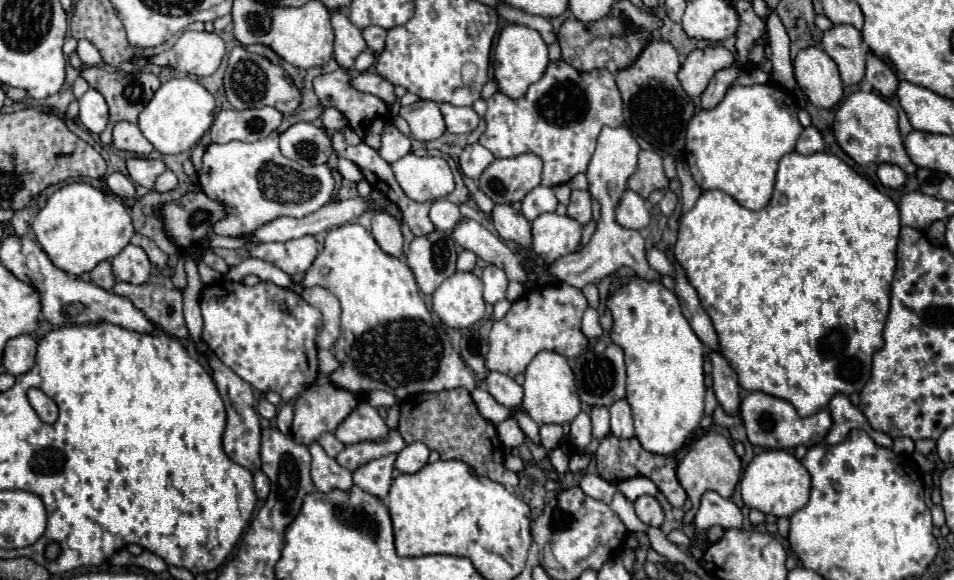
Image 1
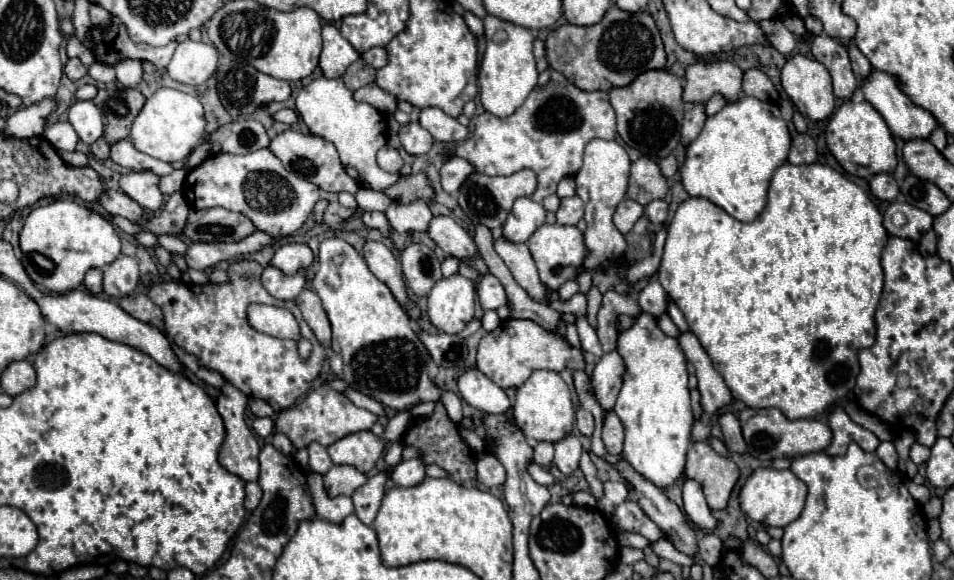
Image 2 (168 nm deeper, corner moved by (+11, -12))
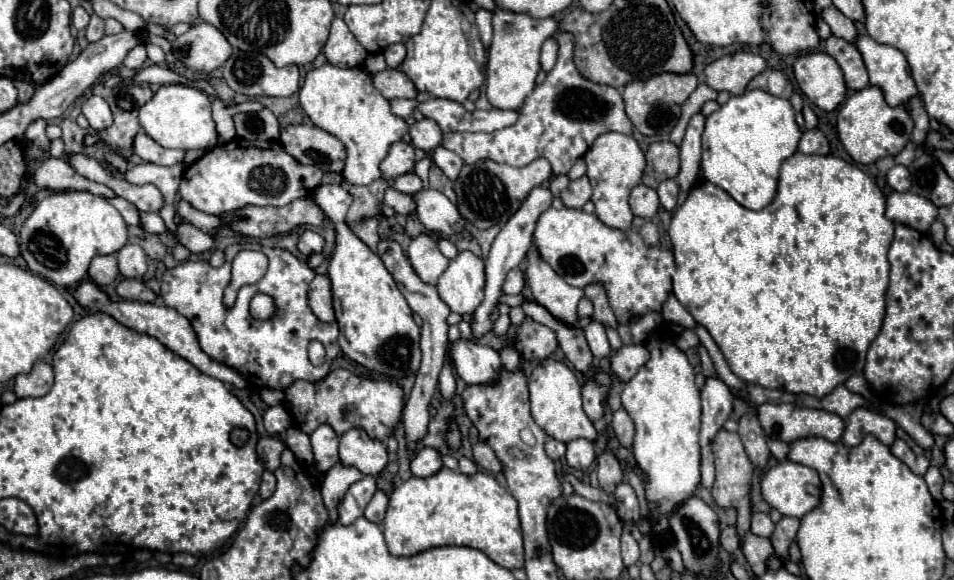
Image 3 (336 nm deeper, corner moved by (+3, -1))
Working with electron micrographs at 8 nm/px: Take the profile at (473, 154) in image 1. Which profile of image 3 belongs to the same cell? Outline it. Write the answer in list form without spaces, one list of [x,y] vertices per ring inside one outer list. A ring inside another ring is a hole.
[[[438,146],[438,148],[432,152],[432,160],[434,160],[434,164],[436,164],[450,180],[456,180],[458,174],[460,174],[460,170],[462,170],[462,166],[464,166],[464,160],[462,160],[458,154],[454,154],[454,152],[450,152],[450,150],[442,148],[442,146]]]

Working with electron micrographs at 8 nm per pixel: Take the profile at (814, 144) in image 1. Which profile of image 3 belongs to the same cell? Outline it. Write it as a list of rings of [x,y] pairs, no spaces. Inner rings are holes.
[[[814,128],[814,130],[806,130],[802,134],[798,150],[804,154],[828,154],[830,148],[828,148],[826,136],[818,128]]]

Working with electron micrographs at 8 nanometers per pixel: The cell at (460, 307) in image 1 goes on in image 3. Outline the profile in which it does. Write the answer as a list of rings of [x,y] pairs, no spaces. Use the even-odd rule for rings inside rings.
[[[460,252],[450,260],[436,288],[452,312],[472,314],[484,300],[484,260],[472,252]]]

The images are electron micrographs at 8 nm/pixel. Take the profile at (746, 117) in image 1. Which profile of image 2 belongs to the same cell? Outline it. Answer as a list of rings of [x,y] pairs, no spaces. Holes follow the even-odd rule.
[[[742,95],[740,101],[728,103],[716,115],[708,117],[698,139],[688,145],[686,161],[680,169],[682,183],[692,197],[704,197],[712,201],[738,221],[754,221],[766,205],[768,183],[772,179],[772,173],[788,159],[788,151],[790,151],[790,133],[784,117],[780,115],[778,105]]]

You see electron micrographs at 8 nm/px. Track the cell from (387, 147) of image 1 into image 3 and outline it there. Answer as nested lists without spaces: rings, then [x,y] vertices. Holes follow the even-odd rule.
[[[400,140],[400,142],[394,142],[390,146],[388,156],[380,164],[380,170],[382,170],[384,178],[394,180],[396,176],[402,176],[402,174],[410,172],[414,168],[414,164],[416,164],[416,160],[414,160],[414,148],[410,144]]]

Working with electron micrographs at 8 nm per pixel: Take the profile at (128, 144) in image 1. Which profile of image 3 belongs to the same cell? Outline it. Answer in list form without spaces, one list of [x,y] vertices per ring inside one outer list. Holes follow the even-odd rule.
[[[142,130],[134,138],[134,154],[138,154],[144,162],[154,162],[162,166],[182,164],[184,158],[184,150],[168,150],[154,142],[150,136],[146,136]]]

